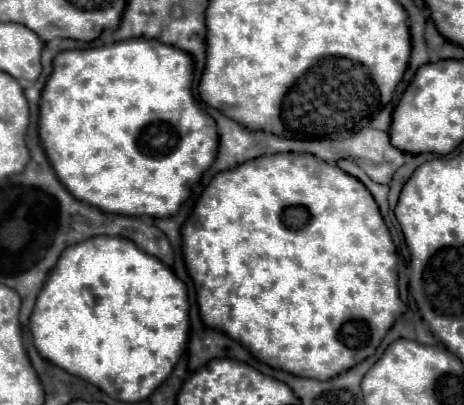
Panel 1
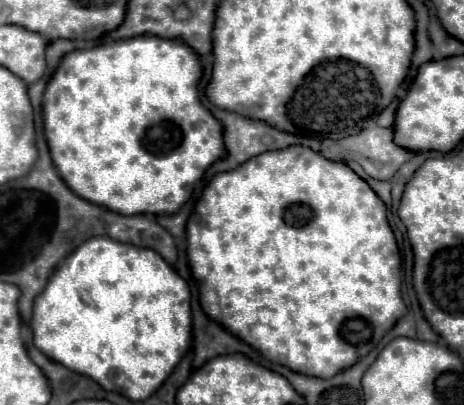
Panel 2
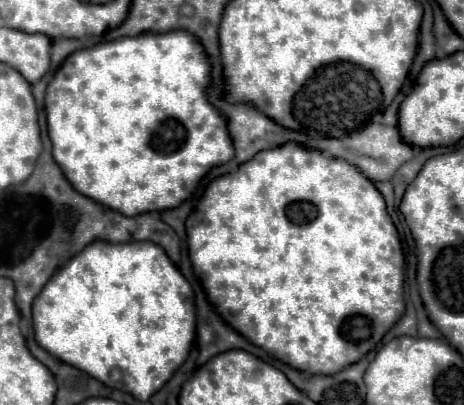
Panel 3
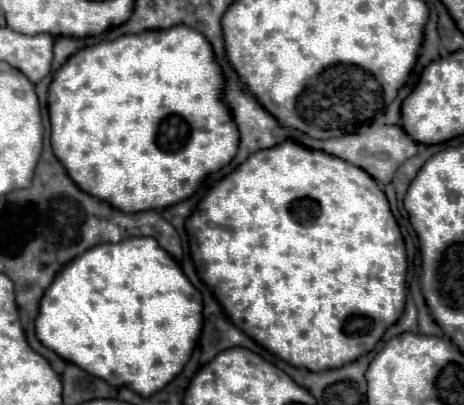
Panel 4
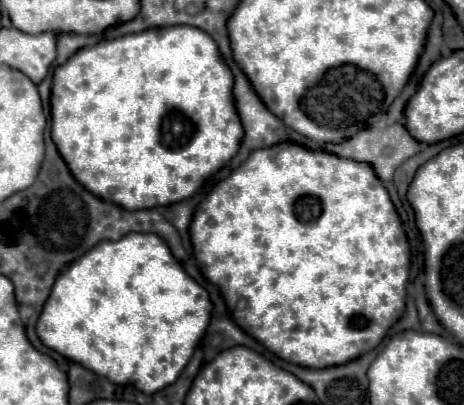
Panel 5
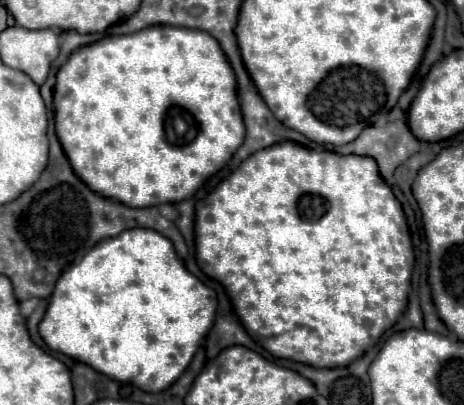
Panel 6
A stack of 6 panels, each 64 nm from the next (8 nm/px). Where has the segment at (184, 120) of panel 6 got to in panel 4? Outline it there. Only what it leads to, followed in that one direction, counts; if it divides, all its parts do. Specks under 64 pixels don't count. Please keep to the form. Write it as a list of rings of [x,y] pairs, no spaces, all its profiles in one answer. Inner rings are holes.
[[[172,26],[168,30],[146,30],[140,34],[126,34],[116,40],[110,40],[110,42],[100,42],[96,46],[88,46],[84,50],[78,50],[76,54],[72,54],[68,58],[68,62],[56,72],[56,76],[50,84],[48,110],[50,110],[50,124],[52,124],[54,154],[68,170],[68,176],[80,186],[80,190],[84,190],[100,200],[110,202],[114,208],[118,208],[122,212],[162,210],[166,206],[178,204],[178,202],[190,198],[208,174],[226,166],[238,150],[240,132],[236,128],[236,122],[232,120],[230,108],[224,102],[224,86],[226,86],[226,80],[224,80],[220,64],[214,60],[212,44],[206,40],[204,34],[200,34],[188,26]]]

